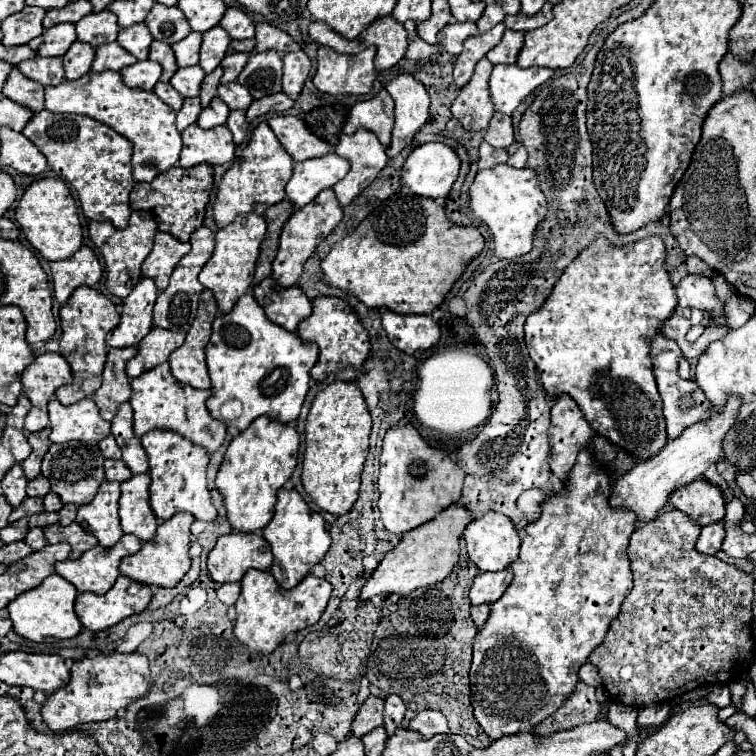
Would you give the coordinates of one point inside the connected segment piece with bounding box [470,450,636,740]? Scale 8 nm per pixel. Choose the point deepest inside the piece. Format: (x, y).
(572, 574)

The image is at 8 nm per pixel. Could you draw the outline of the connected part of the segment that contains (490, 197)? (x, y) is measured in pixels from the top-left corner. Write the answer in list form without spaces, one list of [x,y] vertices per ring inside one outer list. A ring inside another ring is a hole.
[[[498,164],[490,170],[480,170],[470,186],[470,210],[492,230],[496,258],[516,258],[532,250],[532,238],[536,226],[546,218],[548,204],[538,188],[534,170],[512,168]]]

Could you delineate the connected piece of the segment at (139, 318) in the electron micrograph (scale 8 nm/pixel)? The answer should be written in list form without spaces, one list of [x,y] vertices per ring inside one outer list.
[[[142,278],[130,296],[124,298],[120,326],[106,336],[106,344],[112,348],[138,346],[140,340],[152,330],[152,306],[156,296],[156,284],[150,278]]]

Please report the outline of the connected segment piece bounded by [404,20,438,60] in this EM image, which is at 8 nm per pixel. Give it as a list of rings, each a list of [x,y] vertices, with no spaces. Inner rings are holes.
[[[408,20],[404,24],[406,32],[408,32],[408,50],[406,50],[406,58],[412,58],[412,60],[422,60],[422,58],[428,58],[432,54],[438,52],[438,46],[432,46],[432,44],[424,44],[424,40],[420,40],[420,36],[416,34],[416,24],[412,20]]]

